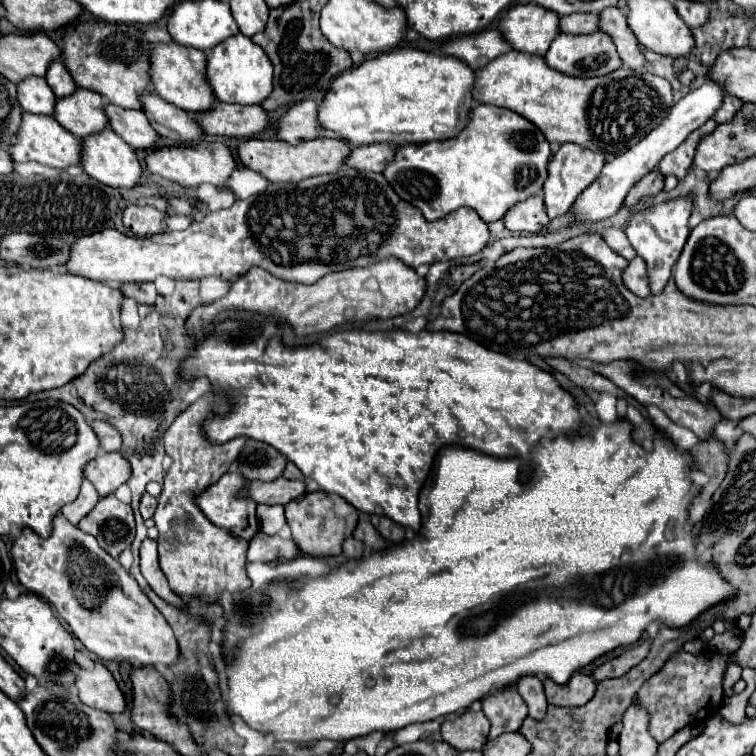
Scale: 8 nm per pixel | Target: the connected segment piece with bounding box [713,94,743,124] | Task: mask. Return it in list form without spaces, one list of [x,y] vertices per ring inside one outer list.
[[[725,96],[723,98],[723,104],[719,106],[719,110],[713,114],[713,120],[717,122],[717,124],[723,124],[723,122],[729,122],[729,120],[733,120],[733,116],[735,116],[735,112],[737,112],[737,108],[741,108],[741,100],[737,100],[735,96]]]

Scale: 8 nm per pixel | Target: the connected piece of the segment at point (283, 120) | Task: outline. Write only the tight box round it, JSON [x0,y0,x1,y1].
[273,100,321,144]

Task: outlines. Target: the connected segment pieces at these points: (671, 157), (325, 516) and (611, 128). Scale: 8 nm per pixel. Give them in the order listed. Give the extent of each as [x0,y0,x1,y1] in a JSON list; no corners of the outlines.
[[659,120,717,178],[285,492,357,556],[473,52,671,154]]

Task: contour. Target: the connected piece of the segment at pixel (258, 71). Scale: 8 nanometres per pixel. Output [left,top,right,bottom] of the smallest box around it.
[205,34,273,106]

